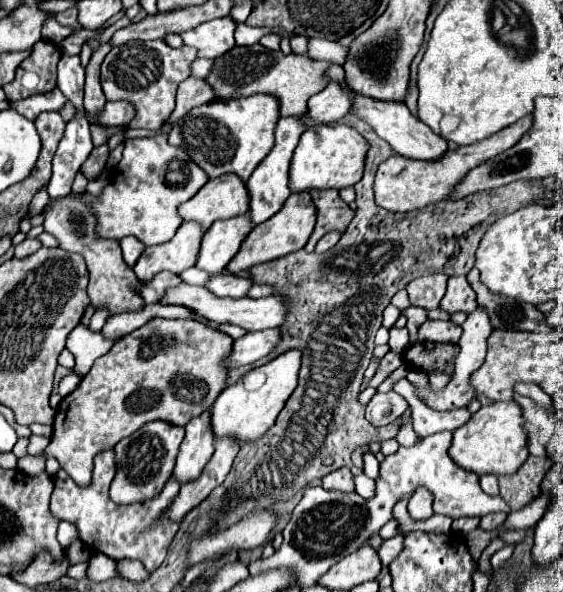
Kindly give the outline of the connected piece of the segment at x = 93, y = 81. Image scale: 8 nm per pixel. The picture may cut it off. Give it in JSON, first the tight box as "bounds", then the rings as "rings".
{"bounds":[84,43,112,113],"rings":[[[102,43],[94,53],[92,53],[92,59],[86,67],[86,87],[84,87],[84,109],[90,111],[90,113],[96,113],[104,107],[106,103],[106,97],[102,93],[102,87],[100,87],[100,65],[106,57],[106,53],[112,49],[110,43]]]}

